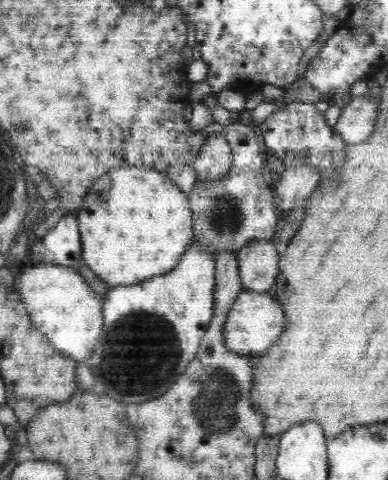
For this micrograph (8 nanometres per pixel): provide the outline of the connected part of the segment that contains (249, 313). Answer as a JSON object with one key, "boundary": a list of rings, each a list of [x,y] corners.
{"boundary":[[[242,290],[232,309],[229,310],[224,324],[226,345],[243,355],[264,352],[264,348],[274,346],[282,330],[285,330],[286,320],[284,318],[286,318],[286,312],[280,301],[271,298],[268,293],[256,294]]]}

